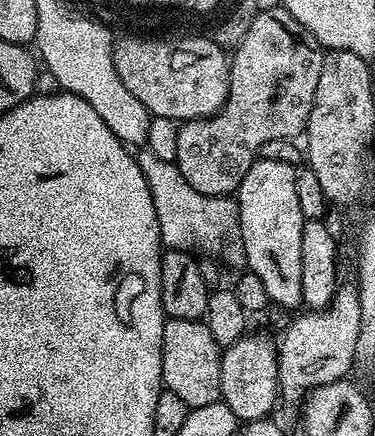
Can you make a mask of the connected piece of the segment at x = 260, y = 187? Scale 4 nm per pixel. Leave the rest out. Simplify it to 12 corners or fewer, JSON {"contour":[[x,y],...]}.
{"contour":[[260,158],[234,195],[269,303],[302,303],[296,166]]}

